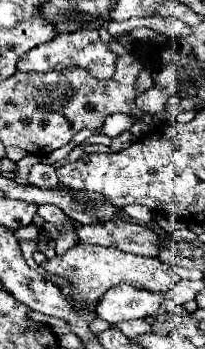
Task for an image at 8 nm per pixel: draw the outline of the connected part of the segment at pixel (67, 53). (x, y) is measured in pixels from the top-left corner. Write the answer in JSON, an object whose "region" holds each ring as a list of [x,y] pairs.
{"region":[[[79,29],[75,33],[61,33],[57,35],[53,41],[39,45],[37,49],[31,49],[29,53],[25,53],[25,57],[21,57],[21,61],[17,63],[17,71],[53,71],[53,69],[63,69],[69,65],[81,65],[87,67],[89,73],[95,73],[95,77],[109,77],[115,69],[115,59],[117,55],[107,47],[107,43],[101,41],[99,33],[93,29]]]}

